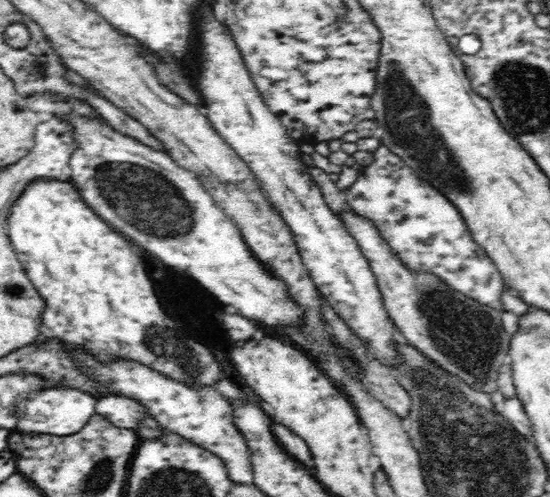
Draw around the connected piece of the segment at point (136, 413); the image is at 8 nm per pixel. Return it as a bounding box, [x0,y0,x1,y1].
[96,396,146,430]

